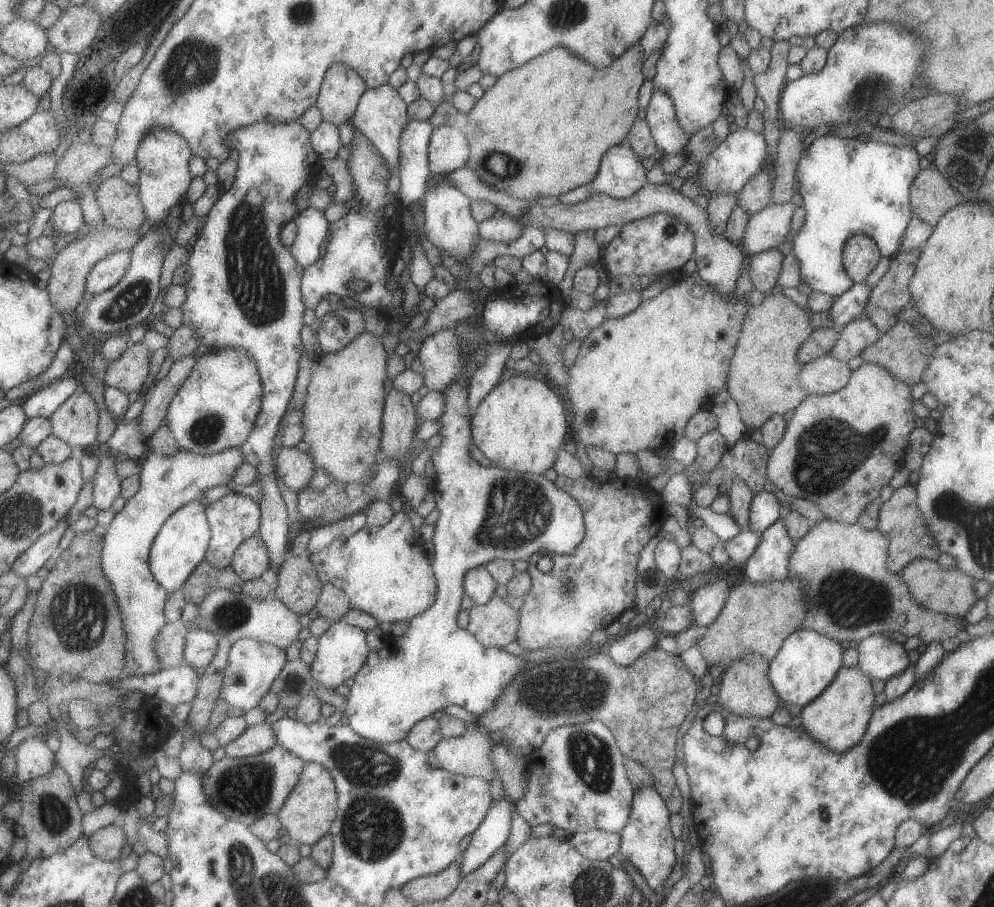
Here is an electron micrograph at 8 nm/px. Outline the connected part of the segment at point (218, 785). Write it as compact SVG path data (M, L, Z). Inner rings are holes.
M282 745L258 756L238 758L226 755L204 775L206 792L212 804L224 812L224 816L252 826L269 814L282 814L308 764L304 757Z

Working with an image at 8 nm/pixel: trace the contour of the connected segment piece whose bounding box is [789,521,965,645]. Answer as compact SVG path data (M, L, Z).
M824 521L810 527L804 538L796 541L796 546L790 555L789 578L800 578L804 596L808 598L808 614L801 628L816 630L822 636L828 636L836 642L859 643L869 636L880 633L900 632L907 638L917 637L924 642L944 642L954 638L960 630L965 630L961 618L944 613L934 612L918 604L902 574L894 574L888 570L888 536L880 530L866 530L860 524L844 524L844 522Z

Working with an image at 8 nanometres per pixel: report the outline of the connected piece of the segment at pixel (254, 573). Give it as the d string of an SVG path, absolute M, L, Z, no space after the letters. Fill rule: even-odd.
M260 534L247 540L237 551L233 567L246 582L262 578L272 569L272 555L267 540Z

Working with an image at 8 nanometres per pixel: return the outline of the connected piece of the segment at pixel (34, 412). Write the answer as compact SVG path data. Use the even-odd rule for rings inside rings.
M78 378L54 380L48 386L30 394L23 405L30 418L52 418L62 404L82 387L82 382Z

